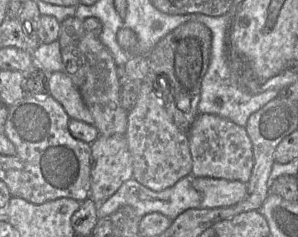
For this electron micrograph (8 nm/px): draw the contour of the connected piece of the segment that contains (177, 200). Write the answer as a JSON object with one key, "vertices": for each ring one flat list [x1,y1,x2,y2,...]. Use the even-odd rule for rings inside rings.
{"vertices":[[186,176,178,180,173,186,163,191,155,192,143,186,134,178,131,178,124,182,121,187,104,203,98,204,98,218,108,218,120,207,130,206,140,217,149,213,159,212,174,221,177,216,184,211,192,208,199,208,201,206,202,195,193,188,191,180,192,176]]}

